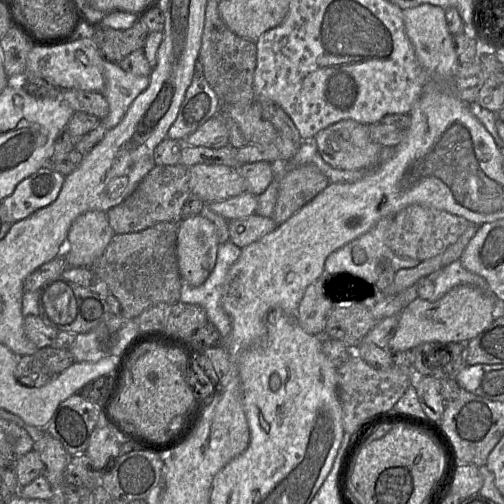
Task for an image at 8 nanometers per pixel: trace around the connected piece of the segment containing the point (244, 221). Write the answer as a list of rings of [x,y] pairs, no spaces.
[[[254,213],[245,218],[228,221],[228,232],[230,241],[243,248],[272,232],[277,226],[272,217]]]

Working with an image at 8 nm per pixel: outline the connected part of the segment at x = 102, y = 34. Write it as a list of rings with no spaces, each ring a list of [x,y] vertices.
[[[142,21],[127,29],[104,27],[93,32],[93,43],[105,61],[117,64],[131,52],[141,50],[149,33]]]

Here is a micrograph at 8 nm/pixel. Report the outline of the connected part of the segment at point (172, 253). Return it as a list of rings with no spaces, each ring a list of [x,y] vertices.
[[[158,222],[142,231],[114,234],[102,255],[89,267],[107,284],[109,293],[118,299],[124,317],[137,318],[145,309],[158,303],[173,305],[180,301],[181,276],[176,256],[178,229],[179,222]]]

